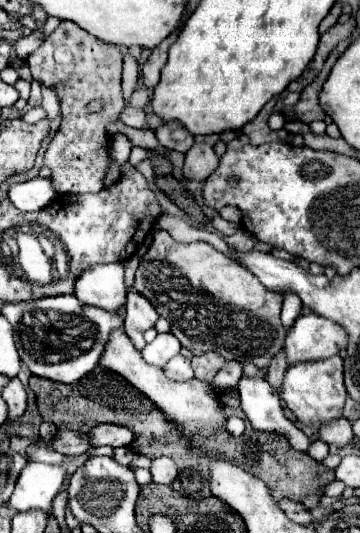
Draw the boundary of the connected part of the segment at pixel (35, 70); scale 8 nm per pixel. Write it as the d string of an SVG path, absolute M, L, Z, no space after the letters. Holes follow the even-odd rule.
M60 22L60 26L44 40L44 44L28 56L32 78L48 88L52 88L58 94L60 108L62 108L62 124L52 138L46 154L44 154L44 166L52 170L52 186L56 194L86 194L86 192L100 192L100 186L104 186L104 178L108 174L110 164L114 164L110 152L108 152L108 130L106 126L110 122L120 122L120 112L126 106L126 100L122 96L120 88L120 76L122 76L122 62L124 54L120 48L112 44L104 44L102 40L96 40L92 34L82 30L78 24L72 22ZM98 102L102 104L102 110L90 112L88 104Z

